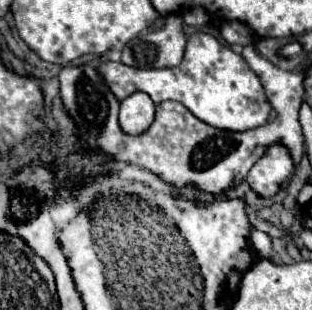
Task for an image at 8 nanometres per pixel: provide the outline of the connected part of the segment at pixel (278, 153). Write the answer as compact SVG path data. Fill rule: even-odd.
M273 142L267 146L265 154L259 162L249 170L249 186L259 196L273 196L277 194L279 186L293 174L295 162L285 144Z

